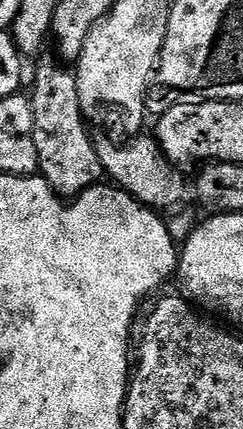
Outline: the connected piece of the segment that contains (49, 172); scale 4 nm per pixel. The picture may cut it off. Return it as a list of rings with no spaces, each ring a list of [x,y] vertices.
[[[55,56],[43,57],[39,58],[40,66],[36,69],[30,92],[34,111],[34,147],[38,147],[40,164],[38,173],[55,193],[71,199],[101,184],[105,172],[98,159],[96,141],[88,134],[89,126],[84,112],[80,110],[75,72],[67,64],[56,65]]]

